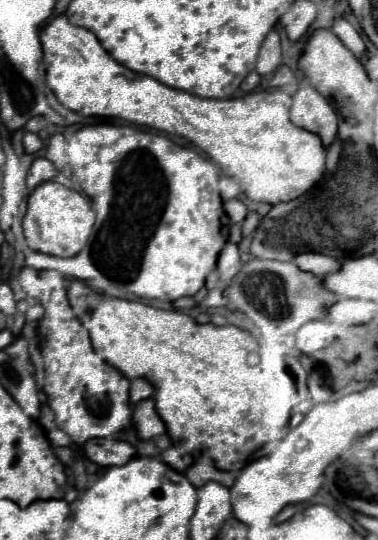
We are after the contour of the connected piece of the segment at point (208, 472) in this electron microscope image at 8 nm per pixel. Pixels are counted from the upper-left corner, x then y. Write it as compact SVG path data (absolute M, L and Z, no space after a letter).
M195 462L187 468L185 476L189 478L189 482L193 482L193 486L201 488L207 482L219 482L223 486L231 486L233 484L233 474L217 470L213 464L205 464L205 462Z

